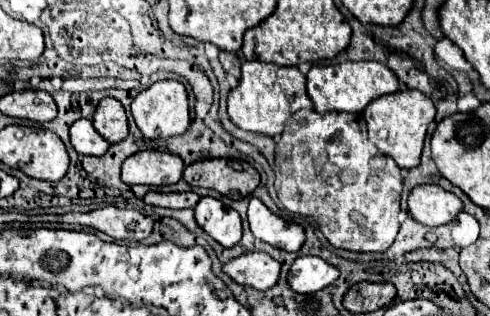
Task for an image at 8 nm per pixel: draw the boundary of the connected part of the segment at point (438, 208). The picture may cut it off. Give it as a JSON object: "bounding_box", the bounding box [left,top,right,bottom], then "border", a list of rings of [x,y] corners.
{"bounding_box":[408,185,462,227],"border":[[[420,185],[410,191],[408,213],[418,223],[430,227],[446,225],[454,221],[460,211],[462,211],[462,201],[454,193],[444,191],[438,185]]]}

